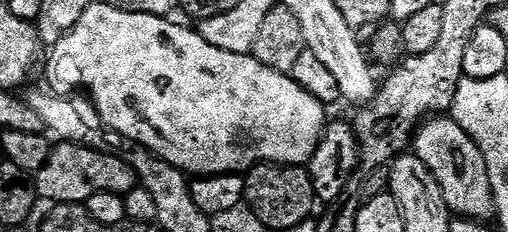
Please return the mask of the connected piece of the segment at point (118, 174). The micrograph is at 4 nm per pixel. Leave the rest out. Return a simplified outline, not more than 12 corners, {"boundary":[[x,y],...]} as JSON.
{"boundary":[[61,142],[35,174],[37,195],[84,204],[138,187],[120,155]]}

